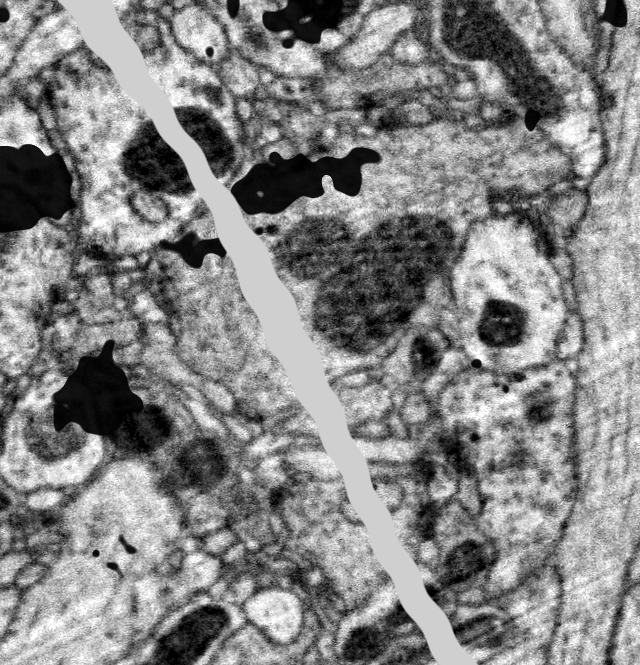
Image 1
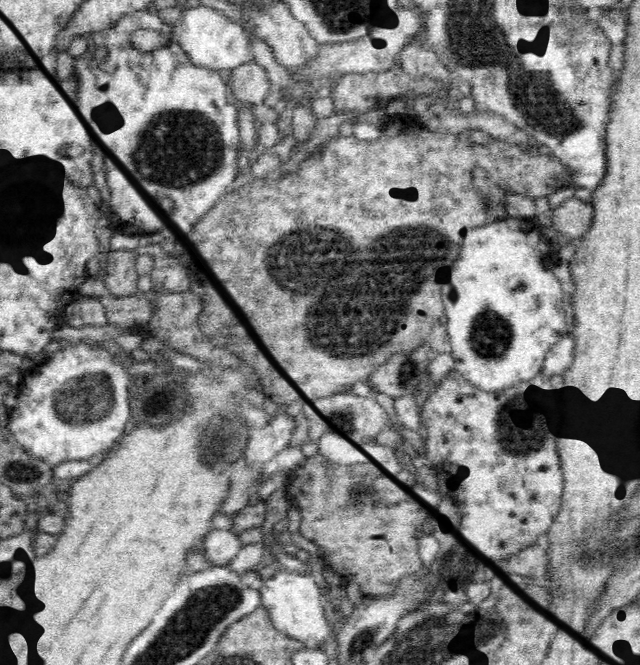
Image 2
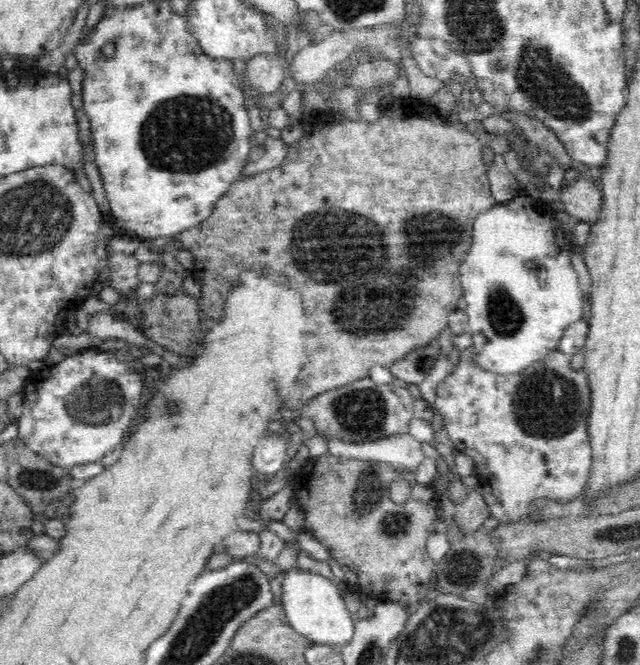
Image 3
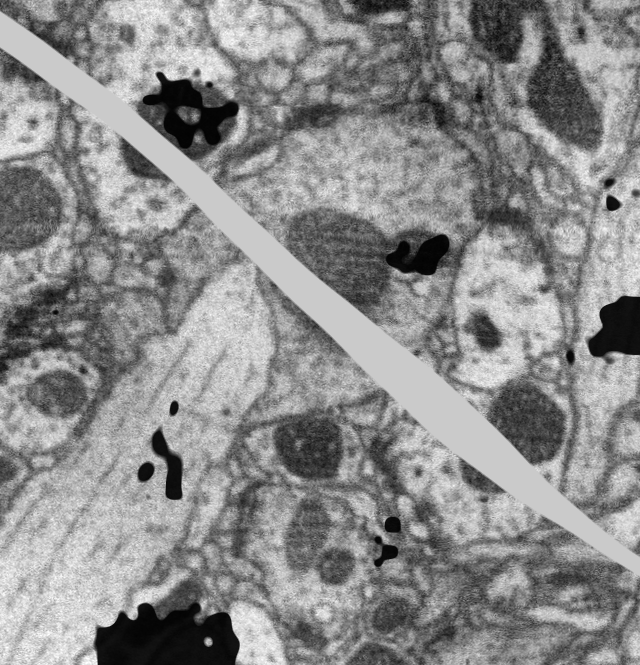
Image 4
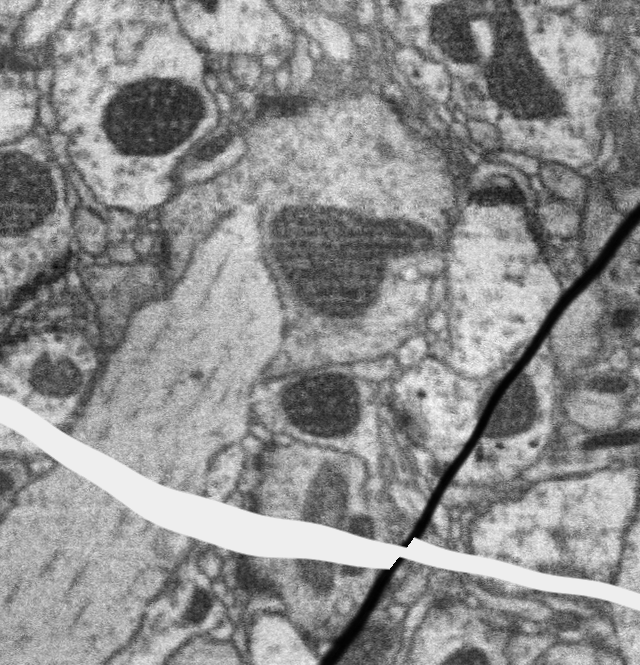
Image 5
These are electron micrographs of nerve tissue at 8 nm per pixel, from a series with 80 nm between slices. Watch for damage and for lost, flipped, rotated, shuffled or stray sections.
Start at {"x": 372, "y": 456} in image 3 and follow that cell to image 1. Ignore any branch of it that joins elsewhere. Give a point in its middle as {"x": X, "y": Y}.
{"x": 320, "y": 462}

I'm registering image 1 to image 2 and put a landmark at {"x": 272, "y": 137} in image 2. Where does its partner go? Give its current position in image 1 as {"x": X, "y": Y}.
{"x": 269, "y": 133}

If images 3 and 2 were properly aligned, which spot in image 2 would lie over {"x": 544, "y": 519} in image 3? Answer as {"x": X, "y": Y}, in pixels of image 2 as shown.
{"x": 517, "y": 543}

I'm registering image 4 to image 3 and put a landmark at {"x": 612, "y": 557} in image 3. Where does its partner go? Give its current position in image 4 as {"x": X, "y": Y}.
{"x": 556, "y": 603}

